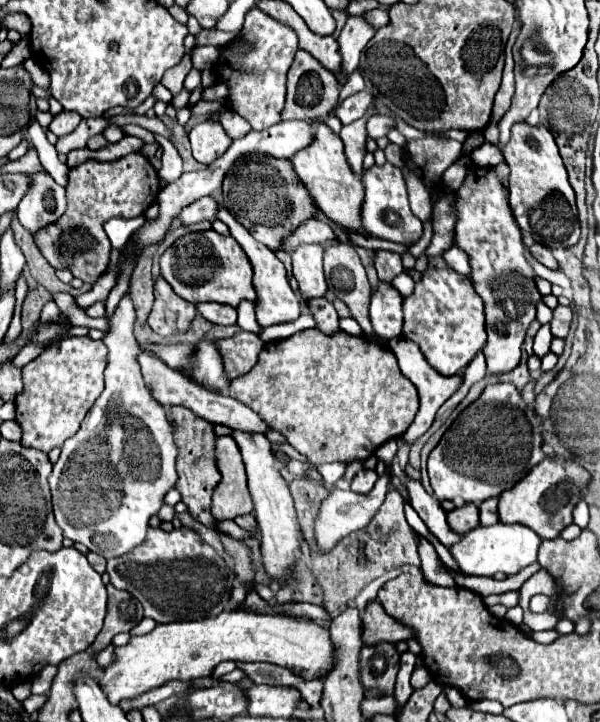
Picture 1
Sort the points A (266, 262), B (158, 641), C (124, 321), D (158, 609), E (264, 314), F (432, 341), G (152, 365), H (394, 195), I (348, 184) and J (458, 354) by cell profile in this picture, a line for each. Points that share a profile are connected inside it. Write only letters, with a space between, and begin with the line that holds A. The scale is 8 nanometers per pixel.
A E
B
C
D
F J
G
H
I

